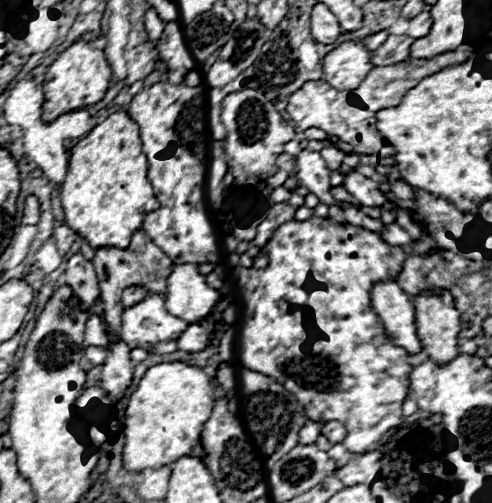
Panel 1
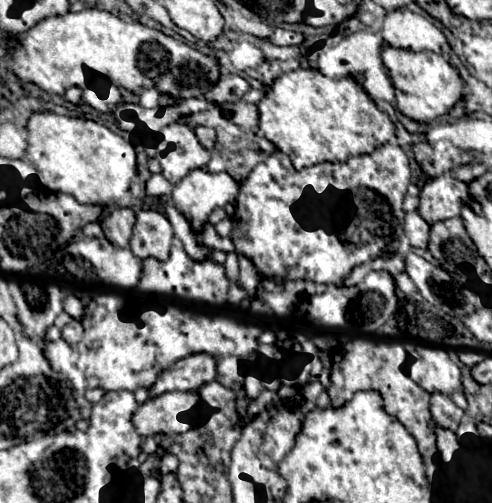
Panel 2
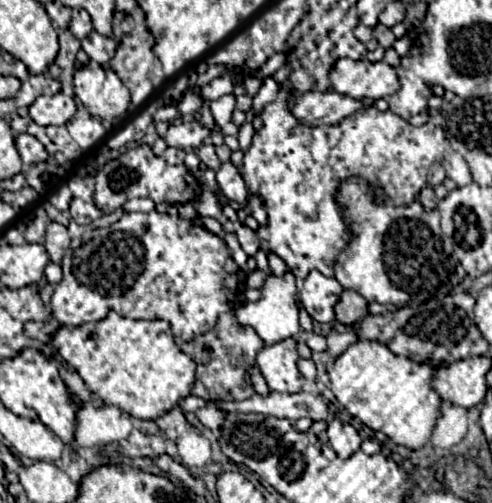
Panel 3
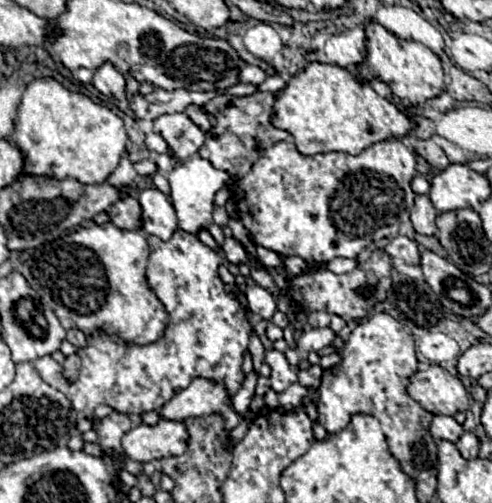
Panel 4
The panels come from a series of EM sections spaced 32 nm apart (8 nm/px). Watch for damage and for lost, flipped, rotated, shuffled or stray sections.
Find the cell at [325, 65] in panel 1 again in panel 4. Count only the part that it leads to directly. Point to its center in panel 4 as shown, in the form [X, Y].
[439, 392]

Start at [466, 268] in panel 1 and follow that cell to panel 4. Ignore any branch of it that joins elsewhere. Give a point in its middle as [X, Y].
[199, 475]

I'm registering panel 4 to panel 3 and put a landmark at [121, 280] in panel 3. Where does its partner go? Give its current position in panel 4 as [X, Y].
[351, 187]

